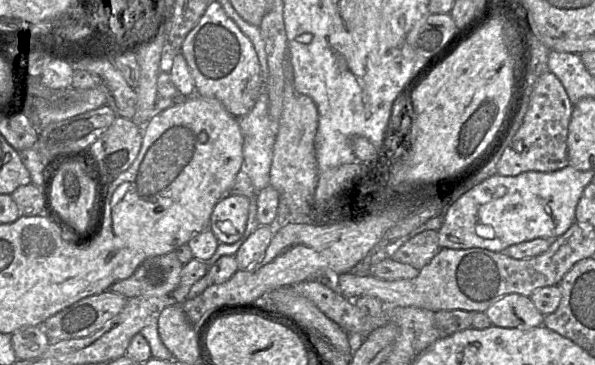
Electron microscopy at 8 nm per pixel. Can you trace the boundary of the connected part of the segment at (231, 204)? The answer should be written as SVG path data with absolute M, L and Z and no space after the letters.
M226 195L214 207L210 230L219 243L233 244L244 234L251 199L244 195Z

